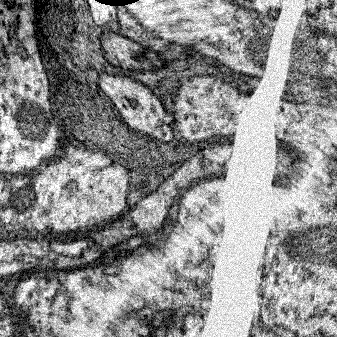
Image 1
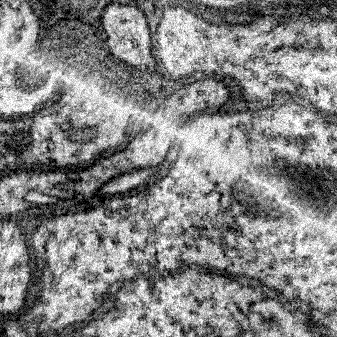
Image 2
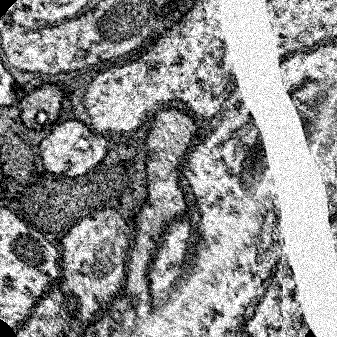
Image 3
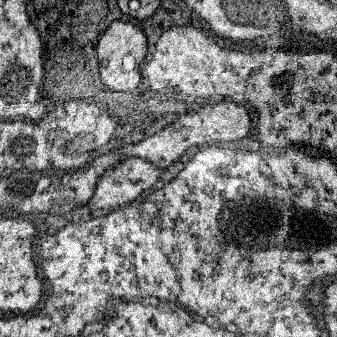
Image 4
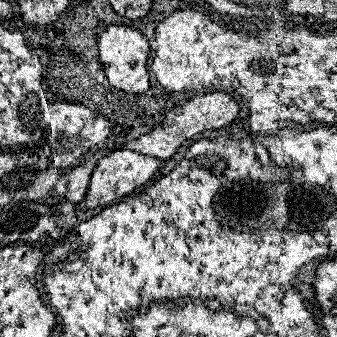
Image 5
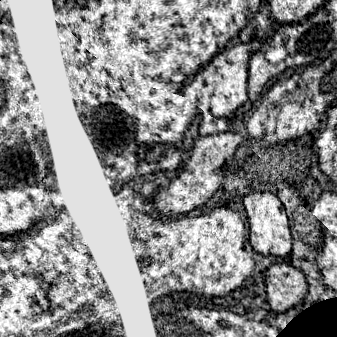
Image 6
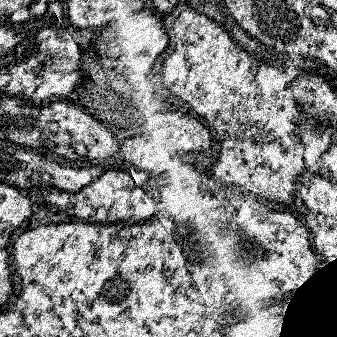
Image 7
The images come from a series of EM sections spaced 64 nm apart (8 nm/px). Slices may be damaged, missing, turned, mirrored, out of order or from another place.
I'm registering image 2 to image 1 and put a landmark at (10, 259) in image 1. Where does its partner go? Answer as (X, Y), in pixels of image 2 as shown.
(21, 198)

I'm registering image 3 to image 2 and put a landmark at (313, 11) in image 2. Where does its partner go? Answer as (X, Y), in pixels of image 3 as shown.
(189, 8)

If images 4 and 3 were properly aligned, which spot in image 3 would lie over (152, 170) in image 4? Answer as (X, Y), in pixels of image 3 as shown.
(179, 213)

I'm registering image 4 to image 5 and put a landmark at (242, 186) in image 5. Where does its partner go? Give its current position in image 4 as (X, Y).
(248, 200)

